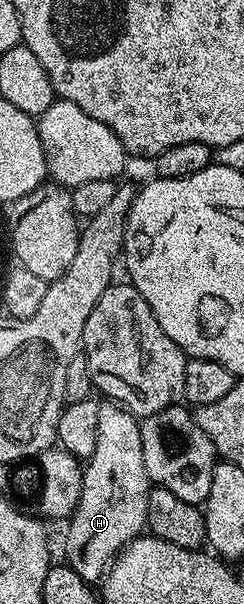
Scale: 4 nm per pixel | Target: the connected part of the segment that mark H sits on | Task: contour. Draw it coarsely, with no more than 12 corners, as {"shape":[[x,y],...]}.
{"shape":[[99,403],[64,559],[100,581],[146,531],[138,417]]}

